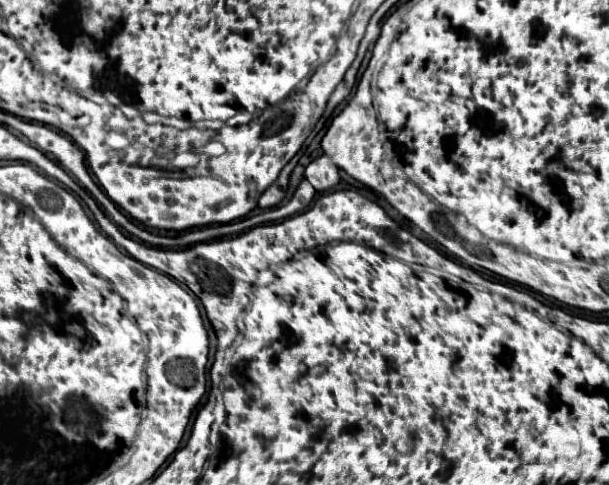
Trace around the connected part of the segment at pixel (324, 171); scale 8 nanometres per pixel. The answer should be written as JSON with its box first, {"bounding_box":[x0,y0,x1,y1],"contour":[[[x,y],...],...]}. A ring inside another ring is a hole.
{"bounding_box":[304,156,338,192],"contour":[[[320,156],[316,160],[312,160],[308,166],[306,166],[306,172],[304,172],[306,180],[314,186],[316,192],[324,192],[324,190],[330,190],[332,186],[338,184],[338,166],[328,158],[328,156]]]}

